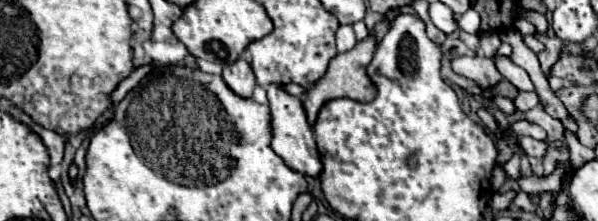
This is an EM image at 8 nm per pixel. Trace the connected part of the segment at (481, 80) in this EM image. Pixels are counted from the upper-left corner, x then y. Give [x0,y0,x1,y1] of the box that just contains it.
[451,54,501,88]

